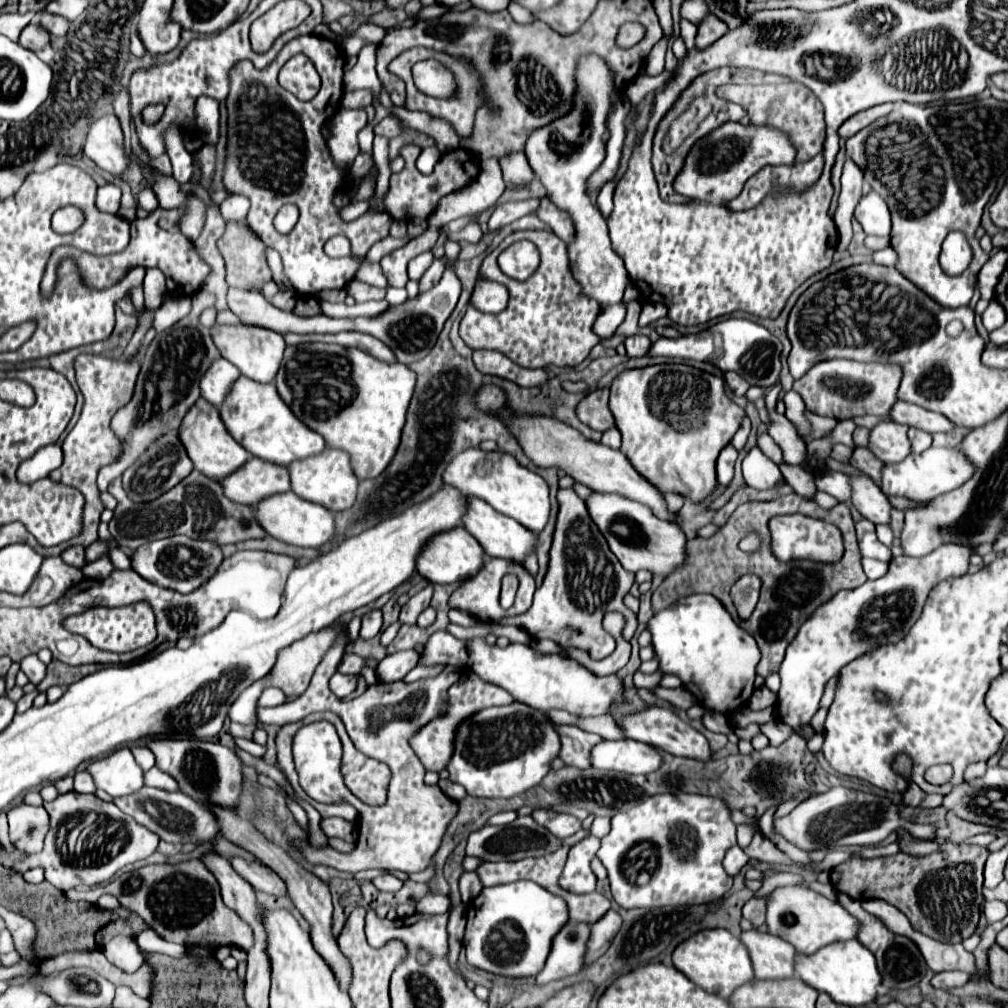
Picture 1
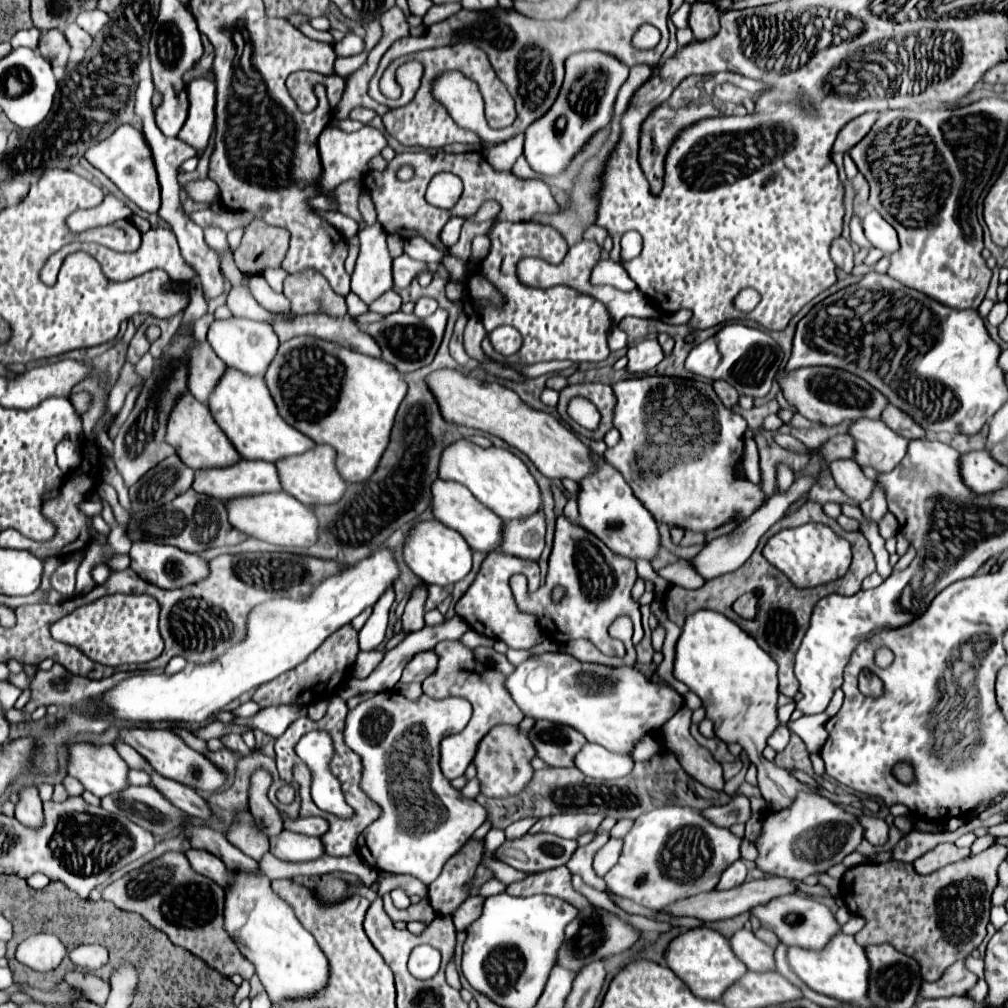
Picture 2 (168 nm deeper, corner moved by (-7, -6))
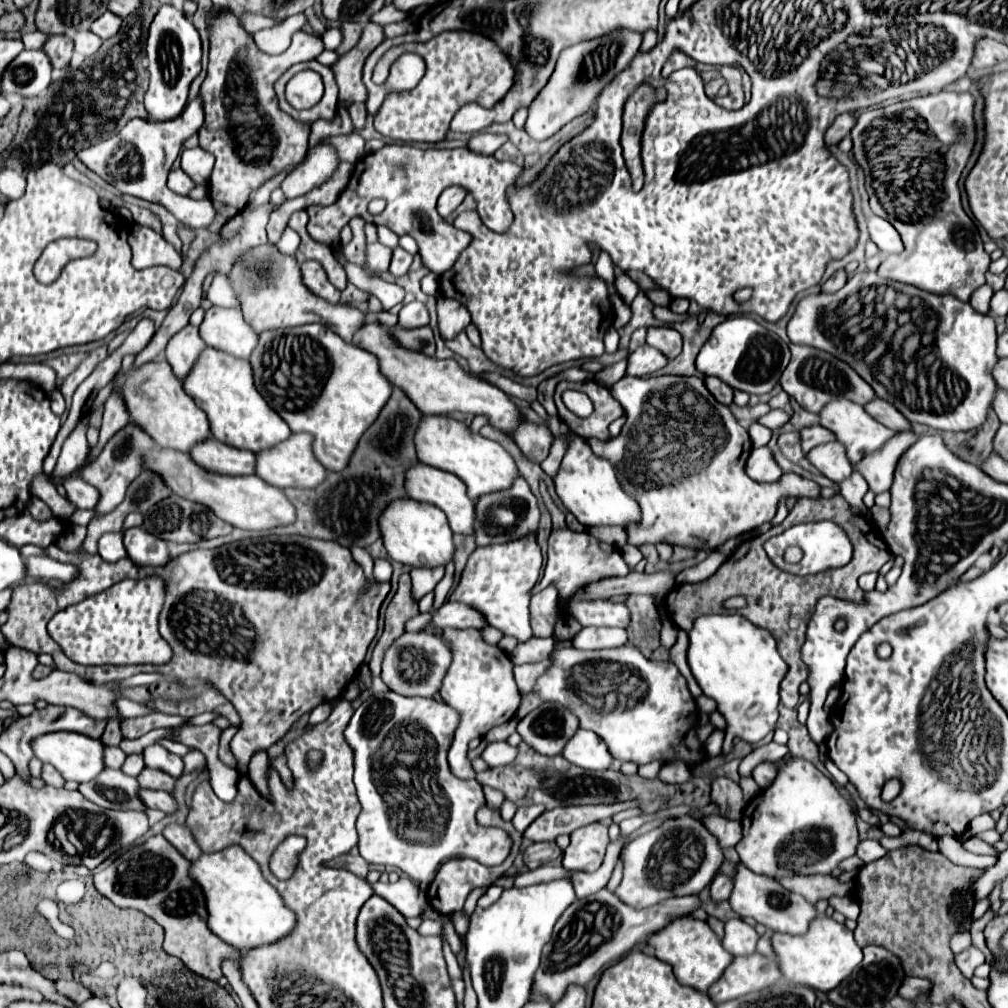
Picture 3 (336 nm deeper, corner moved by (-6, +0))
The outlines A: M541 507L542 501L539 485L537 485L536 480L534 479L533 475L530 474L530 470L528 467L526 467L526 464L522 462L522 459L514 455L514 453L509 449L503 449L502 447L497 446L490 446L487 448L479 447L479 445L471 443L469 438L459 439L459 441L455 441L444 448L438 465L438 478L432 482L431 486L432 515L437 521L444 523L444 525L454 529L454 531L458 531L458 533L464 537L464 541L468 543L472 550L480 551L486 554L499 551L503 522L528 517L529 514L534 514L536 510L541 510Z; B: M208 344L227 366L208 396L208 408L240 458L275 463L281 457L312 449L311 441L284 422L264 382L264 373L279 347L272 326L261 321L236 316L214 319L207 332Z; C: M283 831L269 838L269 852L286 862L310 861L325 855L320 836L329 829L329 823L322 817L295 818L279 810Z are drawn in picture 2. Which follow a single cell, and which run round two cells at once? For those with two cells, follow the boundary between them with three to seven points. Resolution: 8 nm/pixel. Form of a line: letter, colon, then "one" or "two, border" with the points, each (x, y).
A: two, border (438, 478), (455, 480), (463, 484), (481, 504), (487, 506), (502, 522)
B: two, border (227, 366), (237, 368), (248, 374), (262, 376)
C: two, border (283, 830), (313, 835), (318, 838)

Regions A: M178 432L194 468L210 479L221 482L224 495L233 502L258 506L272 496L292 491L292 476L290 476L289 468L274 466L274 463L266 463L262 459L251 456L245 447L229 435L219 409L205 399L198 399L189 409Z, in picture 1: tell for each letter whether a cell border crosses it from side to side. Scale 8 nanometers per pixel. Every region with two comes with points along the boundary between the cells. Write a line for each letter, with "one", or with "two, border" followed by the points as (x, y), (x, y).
A: two, border (252, 456), (234, 473), (219, 481)

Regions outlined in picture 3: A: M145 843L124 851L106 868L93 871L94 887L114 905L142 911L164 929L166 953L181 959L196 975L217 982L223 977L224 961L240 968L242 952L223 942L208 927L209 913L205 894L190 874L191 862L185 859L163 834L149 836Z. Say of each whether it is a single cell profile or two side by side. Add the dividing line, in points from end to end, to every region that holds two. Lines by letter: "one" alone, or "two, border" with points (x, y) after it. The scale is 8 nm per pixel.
A: one

